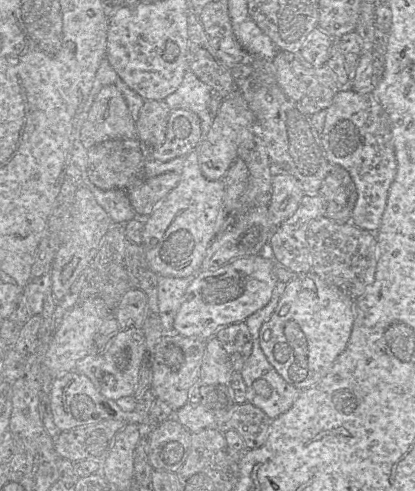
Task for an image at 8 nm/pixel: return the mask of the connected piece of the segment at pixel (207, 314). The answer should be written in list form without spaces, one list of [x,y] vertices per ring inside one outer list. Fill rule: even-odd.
[[[255,255],[233,260],[215,270],[199,271],[191,278],[186,289],[183,302],[173,321],[173,332],[181,336],[207,341],[213,338],[219,329],[245,322],[249,316],[264,308],[271,301],[277,283],[274,265],[273,258]]]

